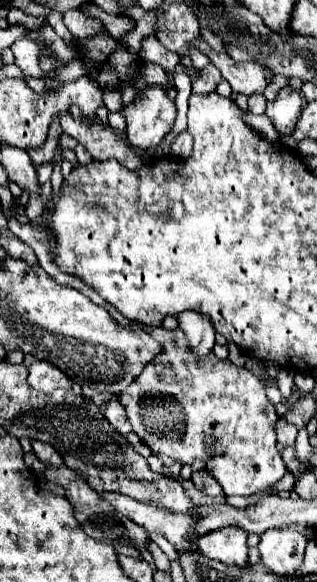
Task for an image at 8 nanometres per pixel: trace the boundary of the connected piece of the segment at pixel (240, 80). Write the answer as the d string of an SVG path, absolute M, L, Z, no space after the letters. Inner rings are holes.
M197 37L195 45L199 47L199 51L207 53L213 61L213 65L221 71L223 79L229 81L231 89L235 93L243 93L243 95L253 95L253 93L263 93L267 87L265 81L265 73L263 67L259 63L247 61L247 63L235 63L227 53L215 53L209 49L209 45Z

